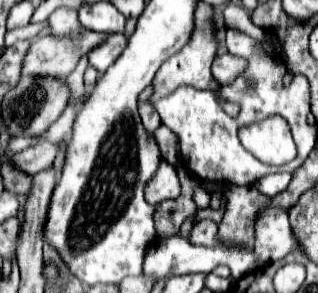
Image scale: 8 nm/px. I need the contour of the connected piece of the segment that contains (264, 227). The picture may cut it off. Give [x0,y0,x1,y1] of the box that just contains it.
[254,207,300,265]

